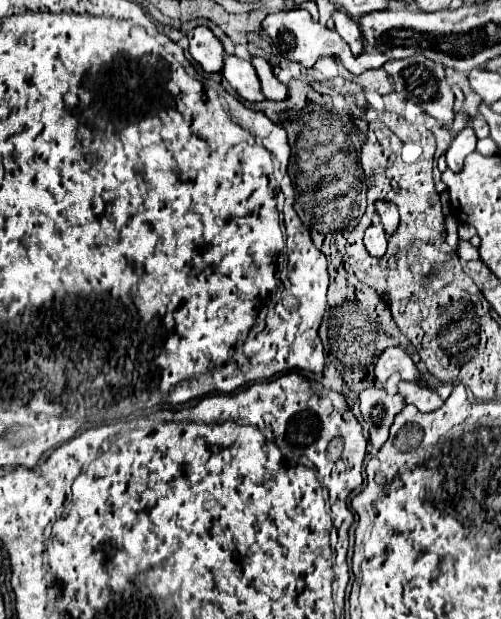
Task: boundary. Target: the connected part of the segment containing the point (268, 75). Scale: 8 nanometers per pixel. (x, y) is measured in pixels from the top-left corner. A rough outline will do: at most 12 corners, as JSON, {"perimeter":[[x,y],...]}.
{"perimeter":[[254,55],[252,65],[270,101],[286,99],[286,85],[274,77],[270,63]]}

